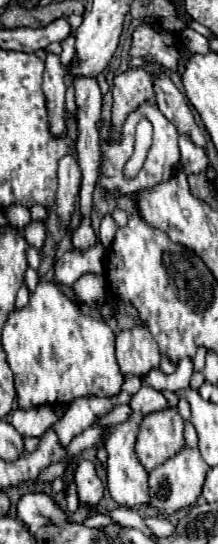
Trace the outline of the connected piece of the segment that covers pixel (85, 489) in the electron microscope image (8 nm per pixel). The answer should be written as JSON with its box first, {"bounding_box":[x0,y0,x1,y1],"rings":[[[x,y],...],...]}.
{"bounding_box":[74,459,104,509],"rings":[[[86,459],[78,461],[78,469],[74,473],[74,479],[78,485],[80,503],[96,509],[104,497],[104,483],[100,481],[100,477],[96,473],[96,465]]]}

